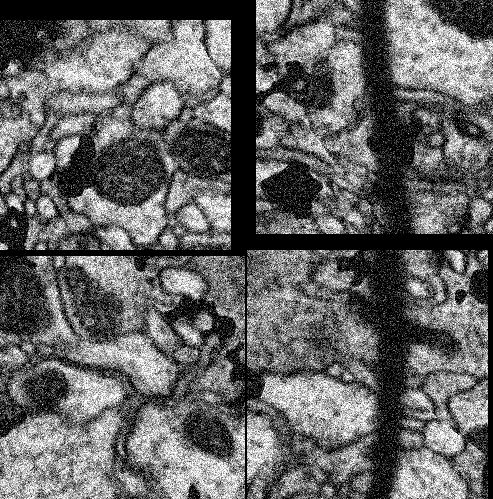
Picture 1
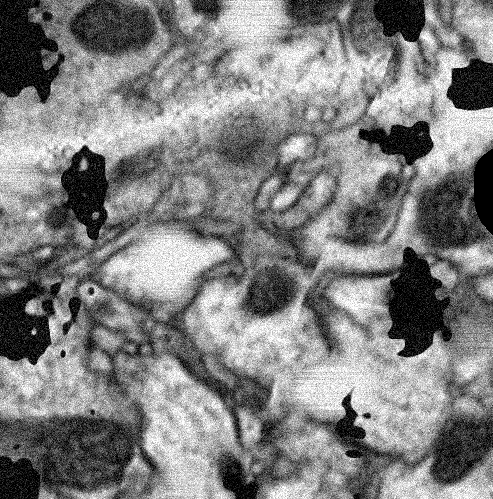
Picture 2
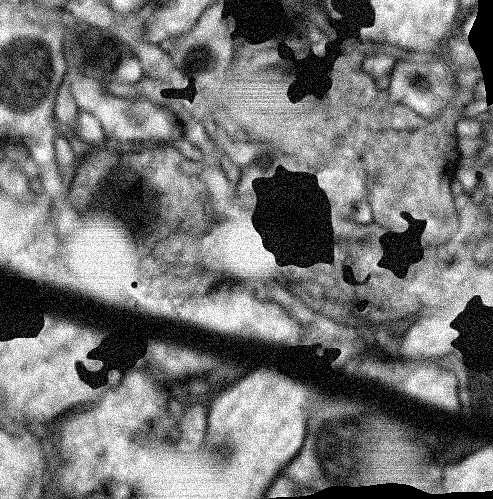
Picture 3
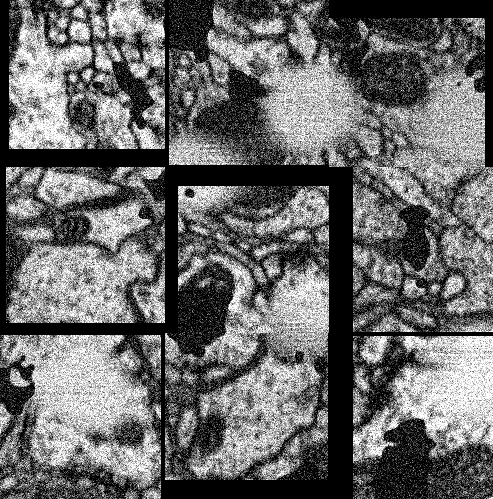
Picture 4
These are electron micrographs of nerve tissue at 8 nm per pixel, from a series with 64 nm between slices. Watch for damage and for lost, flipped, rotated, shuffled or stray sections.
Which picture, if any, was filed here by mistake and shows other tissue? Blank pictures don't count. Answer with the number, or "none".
none

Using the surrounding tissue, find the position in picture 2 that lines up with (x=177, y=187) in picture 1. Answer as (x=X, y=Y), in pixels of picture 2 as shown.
(x=335, y=38)

